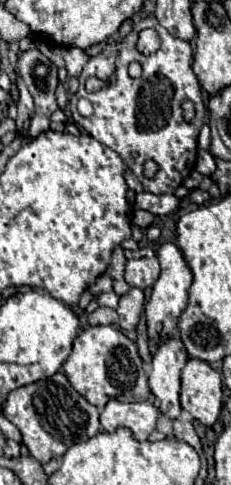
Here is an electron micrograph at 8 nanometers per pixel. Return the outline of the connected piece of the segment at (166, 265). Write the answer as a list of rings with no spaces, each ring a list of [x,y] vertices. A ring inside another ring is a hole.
[[[162,243],[158,253],[156,253],[158,261],[160,261],[160,277],[152,287],[152,295],[150,301],[146,303],[146,319],[148,319],[148,335],[150,339],[154,339],[156,343],[164,341],[166,337],[174,335],[176,327],[178,327],[178,317],[184,311],[186,303],[188,303],[188,289],[192,285],[192,271],[180,251],[180,247],[176,243]]]

